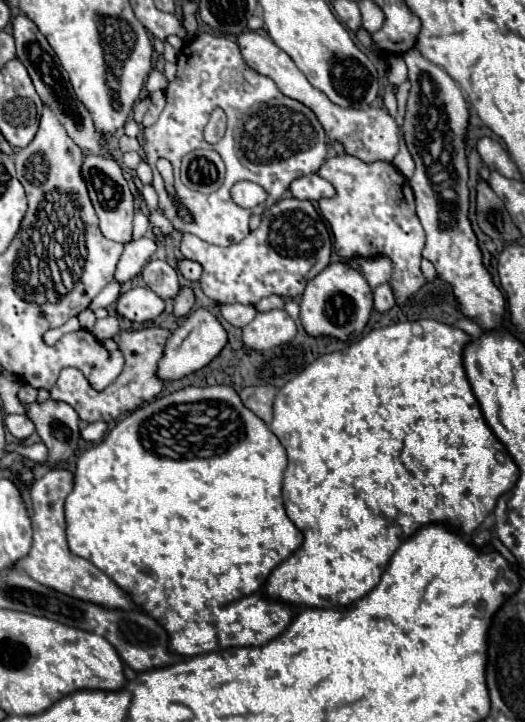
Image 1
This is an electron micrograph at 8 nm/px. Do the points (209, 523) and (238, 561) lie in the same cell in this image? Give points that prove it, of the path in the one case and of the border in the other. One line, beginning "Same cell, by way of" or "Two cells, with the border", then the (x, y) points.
Same cell, by way of (224, 531)

